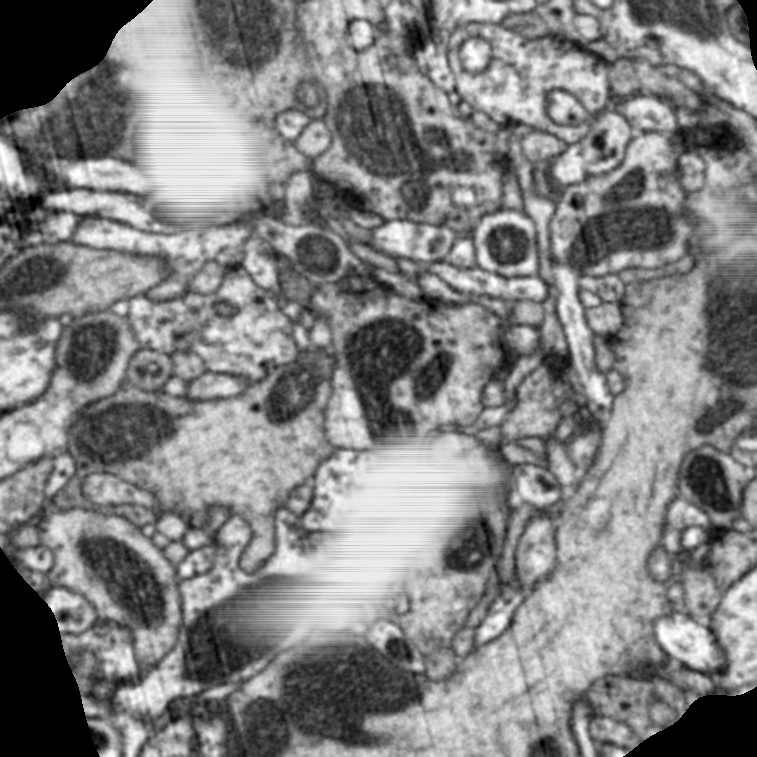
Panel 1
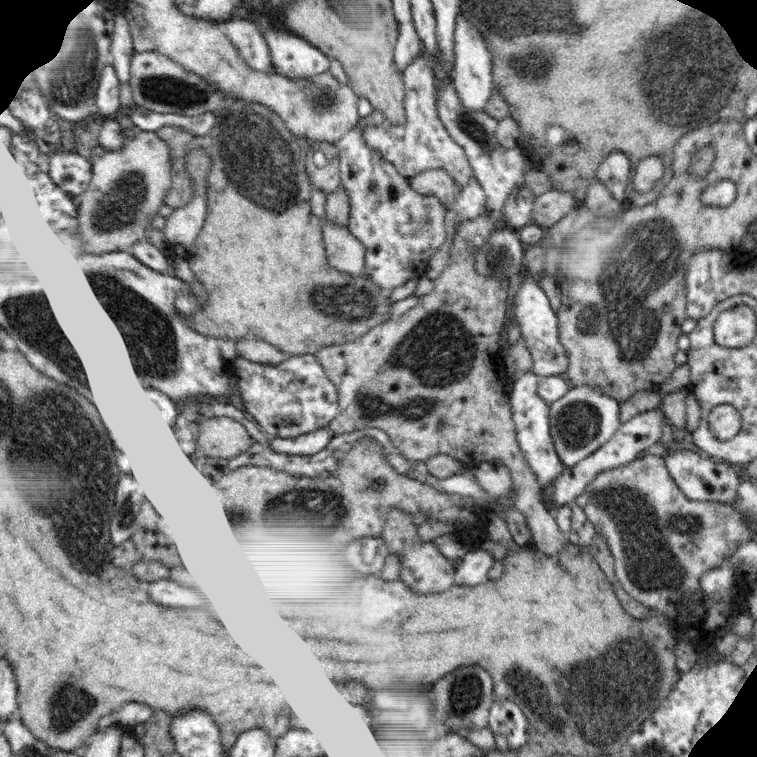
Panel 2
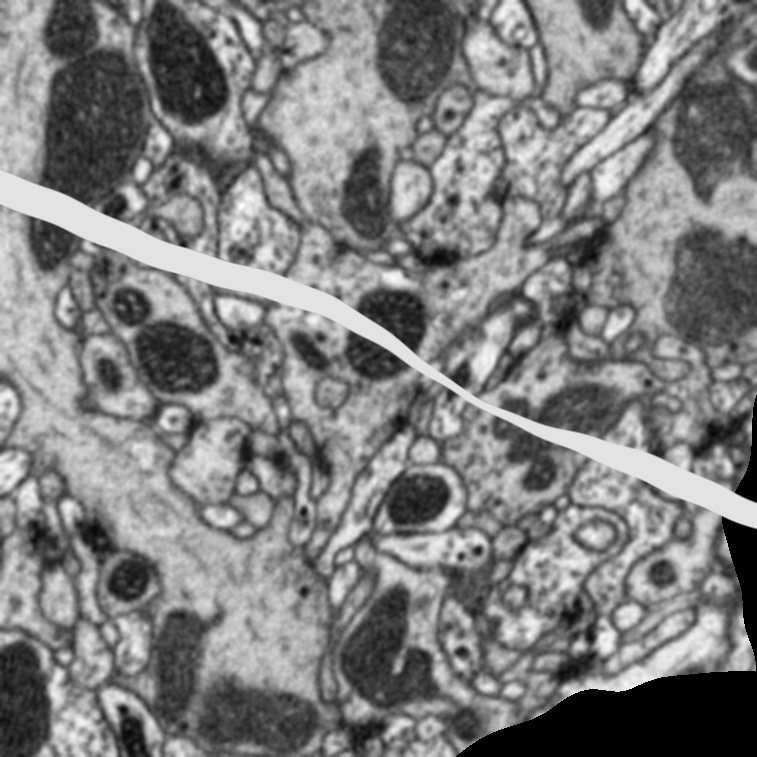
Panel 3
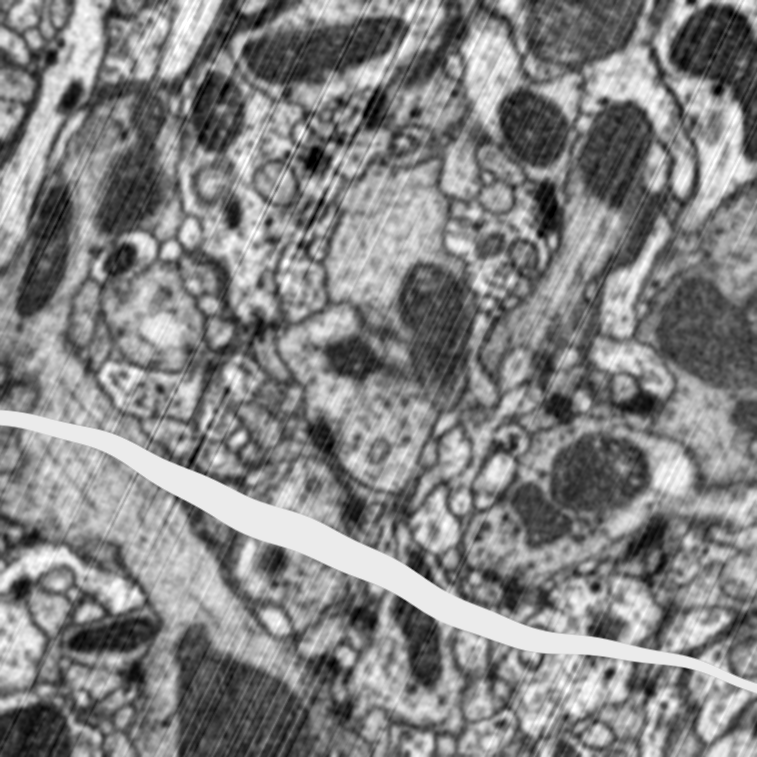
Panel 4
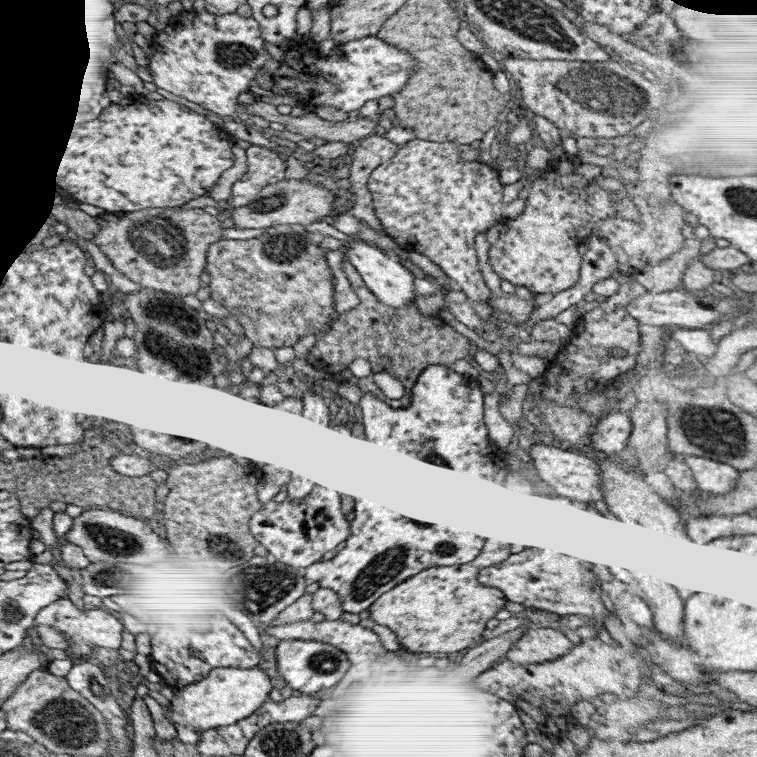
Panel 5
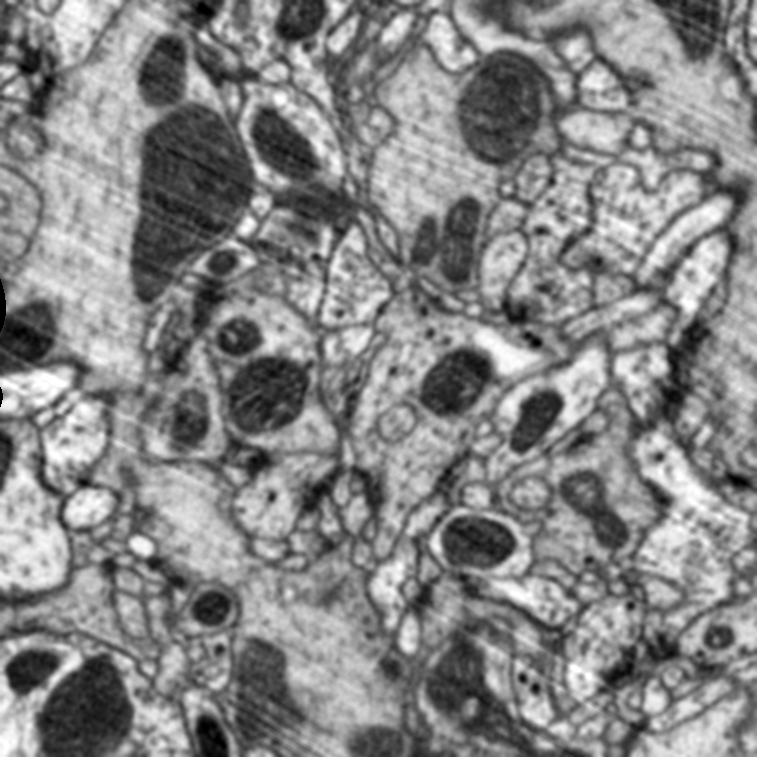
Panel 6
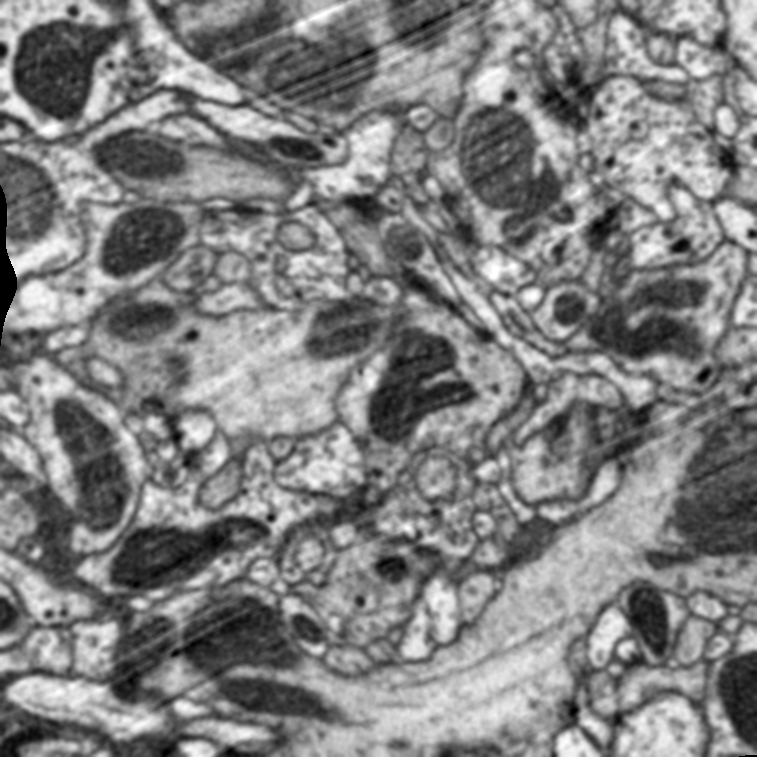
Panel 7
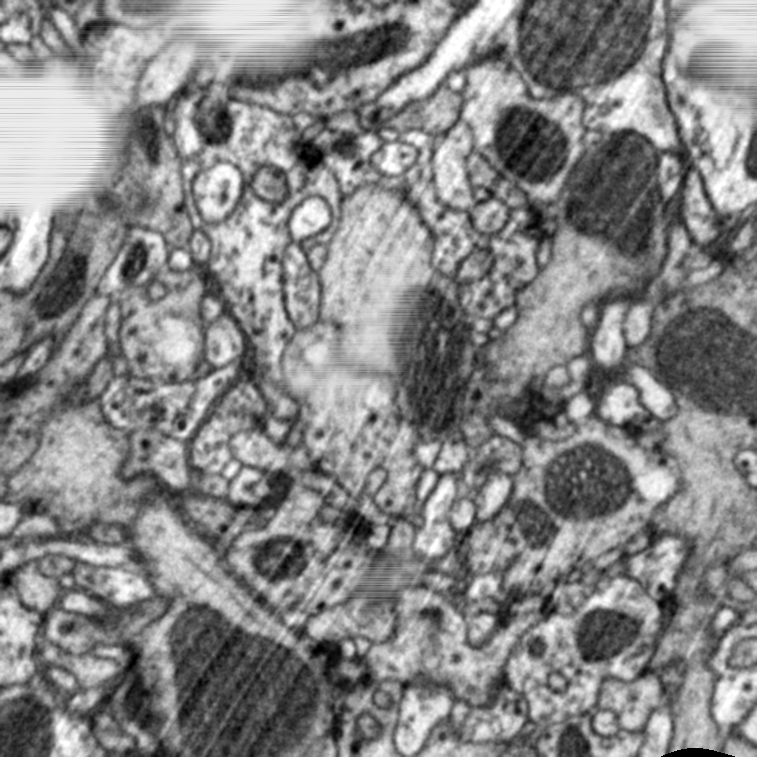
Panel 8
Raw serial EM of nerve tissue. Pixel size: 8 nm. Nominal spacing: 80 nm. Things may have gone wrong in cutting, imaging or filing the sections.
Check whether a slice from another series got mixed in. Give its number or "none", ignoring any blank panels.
5

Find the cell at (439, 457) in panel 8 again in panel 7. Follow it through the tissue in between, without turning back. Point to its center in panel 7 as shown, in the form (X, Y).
(521, 324)

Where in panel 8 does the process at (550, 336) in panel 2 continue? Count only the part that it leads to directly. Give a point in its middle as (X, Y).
(495, 492)

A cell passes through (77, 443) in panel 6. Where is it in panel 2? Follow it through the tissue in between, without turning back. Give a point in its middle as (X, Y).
(198, 741)

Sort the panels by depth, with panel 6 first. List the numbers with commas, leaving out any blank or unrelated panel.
6, 3, 2, 1, 7, 4, 8

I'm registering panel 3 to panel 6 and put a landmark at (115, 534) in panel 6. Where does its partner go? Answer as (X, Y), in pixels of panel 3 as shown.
(41, 496)

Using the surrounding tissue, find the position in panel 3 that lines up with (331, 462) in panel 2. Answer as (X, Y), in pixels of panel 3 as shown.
(230, 339)

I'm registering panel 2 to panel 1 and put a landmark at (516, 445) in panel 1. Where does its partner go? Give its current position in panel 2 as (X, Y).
(402, 506)

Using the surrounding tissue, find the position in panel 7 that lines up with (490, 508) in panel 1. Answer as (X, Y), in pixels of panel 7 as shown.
(445, 543)

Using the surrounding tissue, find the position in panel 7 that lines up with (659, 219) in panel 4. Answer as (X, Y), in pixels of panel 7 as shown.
(223, 117)

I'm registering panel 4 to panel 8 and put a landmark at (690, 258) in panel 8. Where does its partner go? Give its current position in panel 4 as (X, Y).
(685, 240)

